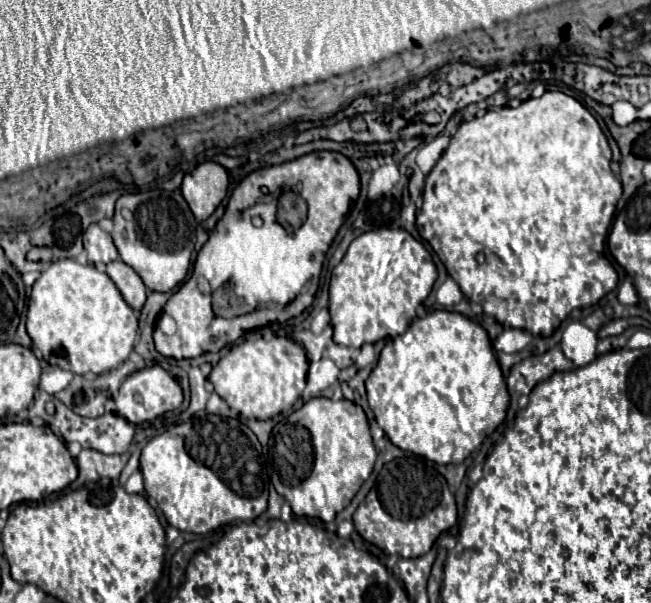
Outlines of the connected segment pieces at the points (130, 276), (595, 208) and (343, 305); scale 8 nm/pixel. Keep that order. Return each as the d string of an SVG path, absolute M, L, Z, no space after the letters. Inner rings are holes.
M116 259L106 265L106 273L116 283L116 287L120 289L126 303L134 311L140 311L146 301L146 287L144 287L142 279L136 275L136 271L132 271L132 267L128 267L124 261Z
M546 91L540 99L528 99L522 101L520 107L496 107L496 111L486 111L486 115L476 117L474 121L464 121L456 135L452 137L448 149L442 153L440 161L434 165L434 169L426 177L424 193L422 193L422 209L416 215L416 227L424 241L432 245L440 261L446 265L448 275L460 285L464 297L468 301L474 301L482 305L484 313L494 317L502 327L510 329L524 329L538 337L550 337L560 323L570 315L572 309L582 305L594 305L598 299L602 299L606 293L610 293L618 285L618 275L612 263L604 257L604 245L608 237L608 229L614 219L616 203L622 197L622 183L620 179L610 171L610 147L608 141L598 125L598 121L592 117L592 113L580 105L574 97L568 97L560 91ZM478 251L486 253L486 263L478 265L474 255Z
M384 227L384 229L368 231L368 233L360 235L360 237L356 237L356 239L350 243L344 259L334 267L332 279L330 279L328 309L330 317L332 317L332 327L334 327L334 341L340 343L340 345L344 345L344 347L362 347L364 343L376 343L376 341L386 339L386 337L402 335L402 333L408 329L410 321L416 317L416 307L418 307L418 305L428 297L428 293L432 291L432 285L434 285L436 277L438 277L438 275L436 275L436 265L434 265L434 261L432 261L432 255L428 253L428 249L426 249L420 241L416 241L416 239L414 239L408 231L404 231L404 229L388 229L388 227Z

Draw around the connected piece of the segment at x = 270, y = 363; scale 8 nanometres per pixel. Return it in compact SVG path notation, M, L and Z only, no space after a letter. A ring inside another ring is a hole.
M274 337L270 341L244 341L240 345L234 345L218 361L208 379L214 385L214 391L230 405L230 409L236 409L242 417L272 419L278 413L290 411L302 395L304 375L308 373L308 359L304 359L304 351L300 357L298 349L302 351L302 347L294 345L294 341L282 337ZM294 359L298 367L294 365Z

